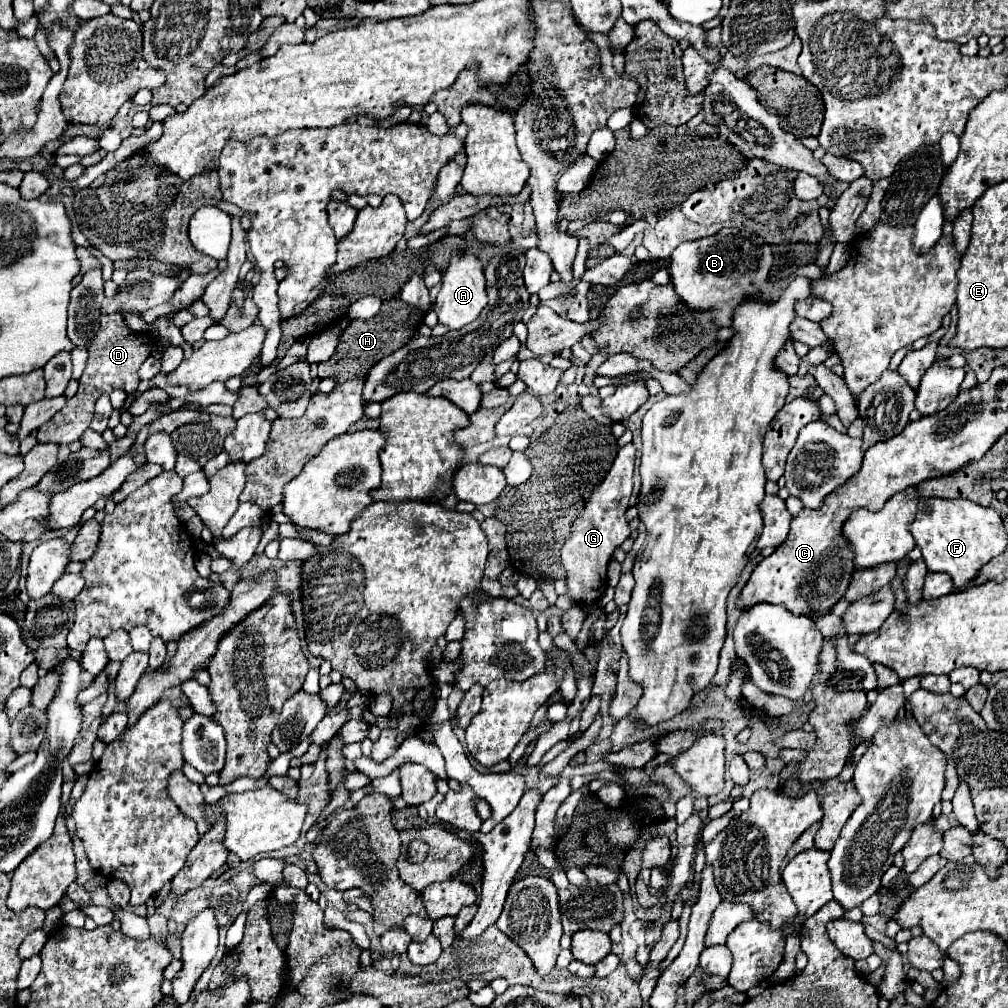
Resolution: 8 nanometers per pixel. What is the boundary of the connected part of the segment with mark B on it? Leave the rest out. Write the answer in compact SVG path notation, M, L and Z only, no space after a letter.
M720 229L716 235L678 245L670 257L670 283L684 305L694 313L710 313L712 323L730 327L734 307L748 295L776 299L784 285L768 281L770 265L774 263L770 245L758 235L740 229Z

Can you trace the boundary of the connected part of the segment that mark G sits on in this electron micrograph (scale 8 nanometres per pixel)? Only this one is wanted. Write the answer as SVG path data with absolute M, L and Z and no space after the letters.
M634 443L620 447L612 469L604 481L594 489L584 511L572 523L572 533L562 547L562 565L568 571L568 595L582 603L594 603L606 589L606 567L612 559L612 553L630 537L630 527L624 519L628 501L632 495L632 471L634 471Z

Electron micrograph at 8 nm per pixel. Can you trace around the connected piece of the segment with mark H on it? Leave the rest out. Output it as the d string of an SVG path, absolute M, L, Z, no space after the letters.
M398 297L386 299L376 317L372 317L368 321L352 321L344 329L342 339L336 347L336 353L328 361L318 363L318 377L320 379L330 377L336 383L344 383L346 379L354 379L354 377L364 377L374 363L378 363L386 355L394 353L396 349L400 349L404 343L408 343L414 337L410 325L412 323L410 323L408 305L404 301L400 301Z

